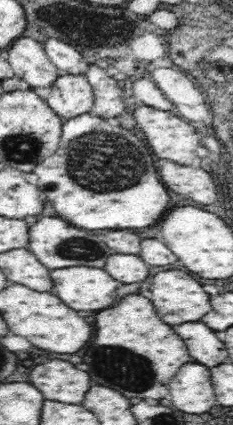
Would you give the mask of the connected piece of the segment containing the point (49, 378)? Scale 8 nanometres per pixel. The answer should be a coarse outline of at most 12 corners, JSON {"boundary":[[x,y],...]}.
{"boundary":[[67,361],[33,367],[31,385],[45,399],[79,405],[89,375]]}

